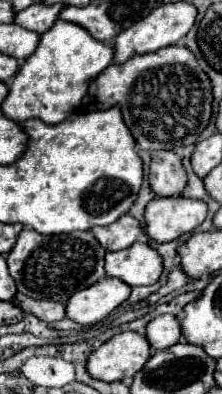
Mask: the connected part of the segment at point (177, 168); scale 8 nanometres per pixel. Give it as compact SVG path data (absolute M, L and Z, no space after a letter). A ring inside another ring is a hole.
M155 151L149 169L151 189L161 197L177 197L187 185L183 161L173 151Z

